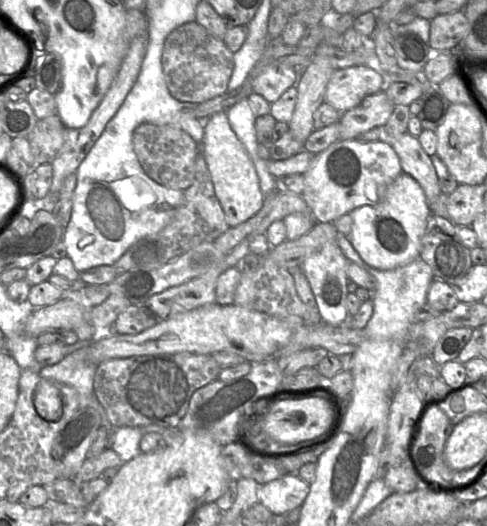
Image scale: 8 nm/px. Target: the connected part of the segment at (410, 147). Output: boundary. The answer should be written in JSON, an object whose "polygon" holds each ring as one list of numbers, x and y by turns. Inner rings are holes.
{"polygon":[[385,126,380,128,380,141,387,142,393,147,399,157,402,171,419,183,430,207,442,193,431,157,424,151,417,137,408,132,391,137,386,132]]}

